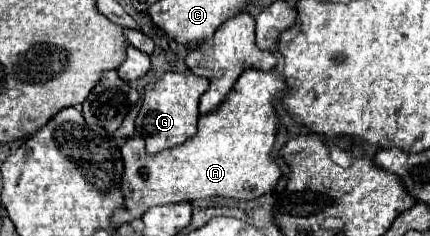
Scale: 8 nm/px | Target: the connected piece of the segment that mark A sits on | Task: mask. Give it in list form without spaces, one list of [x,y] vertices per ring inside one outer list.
[[[246,70],[216,110],[200,114],[196,136],[182,146],[148,156],[142,150],[144,140],[130,136],[120,148],[124,160],[120,190],[130,220],[142,218],[148,208],[158,204],[192,202],[212,196],[254,200],[272,190],[280,178],[280,170],[270,158],[278,126],[274,100],[284,94],[286,84],[276,76],[276,70]]]

